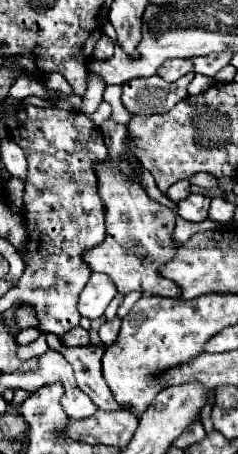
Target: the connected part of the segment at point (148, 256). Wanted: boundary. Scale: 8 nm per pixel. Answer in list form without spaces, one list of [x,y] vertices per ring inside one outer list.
[[[107,119],[101,125],[101,131],[111,155],[107,163],[97,165],[99,195],[107,207],[107,235],[101,245],[83,251],[81,259],[89,265],[93,273],[105,273],[123,295],[127,295],[129,291],[141,291],[143,295],[181,297],[179,287],[155,271],[159,265],[167,263],[177,251],[171,239],[177,215],[175,211],[149,199],[143,187],[135,179],[127,177],[125,173],[117,169],[119,155],[127,153],[129,157],[133,157],[133,153],[125,147],[127,125],[117,125],[111,119]]]

